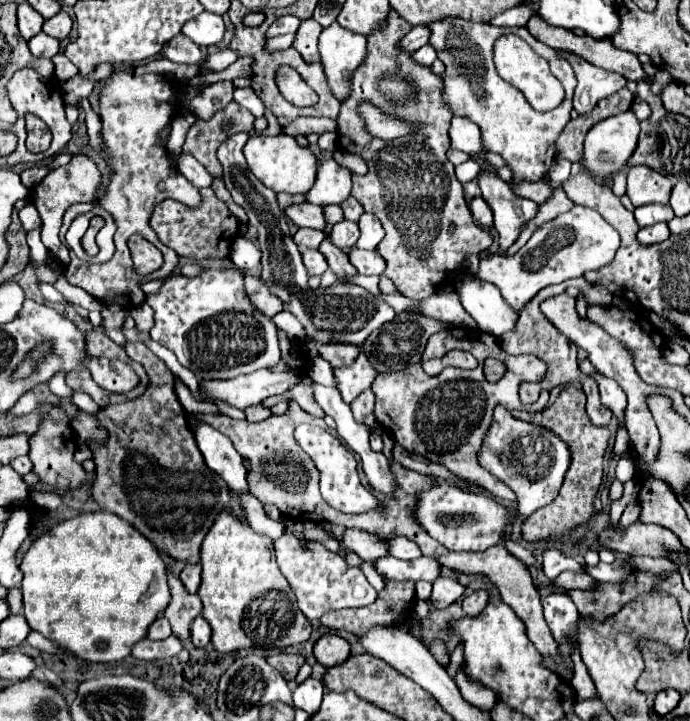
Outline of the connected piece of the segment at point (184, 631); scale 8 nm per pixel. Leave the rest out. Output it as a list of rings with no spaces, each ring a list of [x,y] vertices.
[[[168,576],[172,600],[168,608],[164,610],[164,616],[170,620],[172,634],[176,634],[178,640],[186,642],[190,638],[190,624],[192,620],[202,612],[202,602],[196,594],[188,594],[180,578]]]

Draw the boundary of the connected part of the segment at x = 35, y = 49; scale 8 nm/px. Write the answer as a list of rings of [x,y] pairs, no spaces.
[[[40,32],[40,34],[36,34],[34,38],[30,38],[28,40],[28,46],[30,46],[30,52],[34,54],[34,56],[38,56],[38,58],[52,58],[52,56],[56,56],[58,54],[58,40],[54,40],[52,36],[48,36],[48,34],[44,34],[44,32]]]

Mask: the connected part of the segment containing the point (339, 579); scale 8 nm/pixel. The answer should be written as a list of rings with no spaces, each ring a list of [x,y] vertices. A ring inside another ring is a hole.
[[[282,534],[274,542],[274,552],[282,574],[296,592],[298,608],[308,620],[318,620],[328,610],[340,610],[354,604],[372,604],[376,600],[376,590],[370,586],[362,570],[350,568],[344,558],[326,550],[320,542],[308,540],[308,550],[304,550],[298,538]]]

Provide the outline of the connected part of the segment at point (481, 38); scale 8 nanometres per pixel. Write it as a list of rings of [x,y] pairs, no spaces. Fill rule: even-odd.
[[[444,18],[440,22],[428,24],[428,28],[432,30],[430,44],[436,50],[438,50],[438,46],[442,46],[438,50],[438,58],[446,64],[444,100],[452,108],[454,116],[466,116],[480,126],[486,148],[490,152],[500,154],[508,162],[508,166],[514,170],[514,174],[516,174],[514,184],[518,184],[520,180],[530,180],[530,182],[540,180],[554,162],[554,156],[556,156],[554,142],[560,136],[560,132],[564,130],[564,126],[568,124],[570,112],[572,112],[572,94],[576,88],[576,74],[574,74],[572,66],[568,64],[568,60],[564,60],[556,50],[538,42],[526,28],[508,30],[508,28],[496,28],[492,24],[470,22],[470,20],[462,20],[462,18]],[[510,32],[518,34],[540,56],[544,56],[548,60],[554,76],[560,78],[560,82],[566,90],[566,98],[558,108],[554,108],[546,114],[536,112],[524,100],[524,94],[520,94],[520,90],[508,86],[508,82],[498,76],[494,62],[492,62],[492,46],[496,42],[496,36],[510,34]],[[542,158],[552,158],[552,162],[542,162]]]

